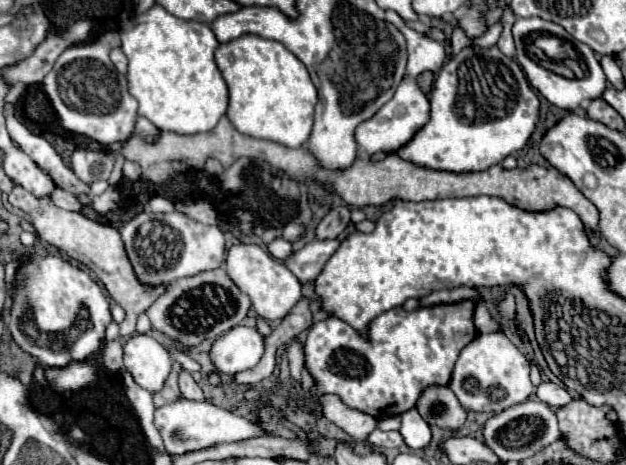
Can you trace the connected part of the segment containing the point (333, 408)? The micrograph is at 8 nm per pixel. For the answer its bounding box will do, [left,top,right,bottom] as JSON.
[322,396,378,442]

